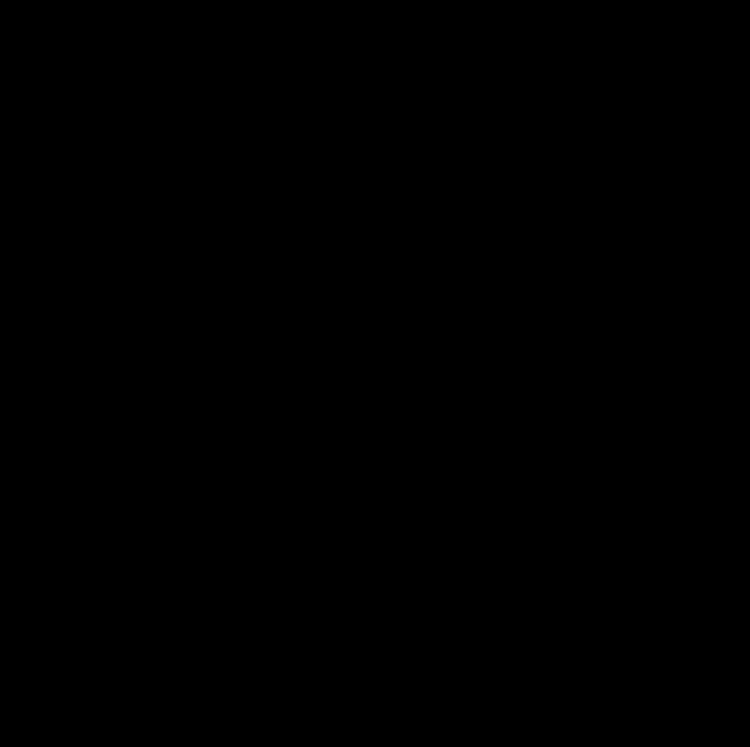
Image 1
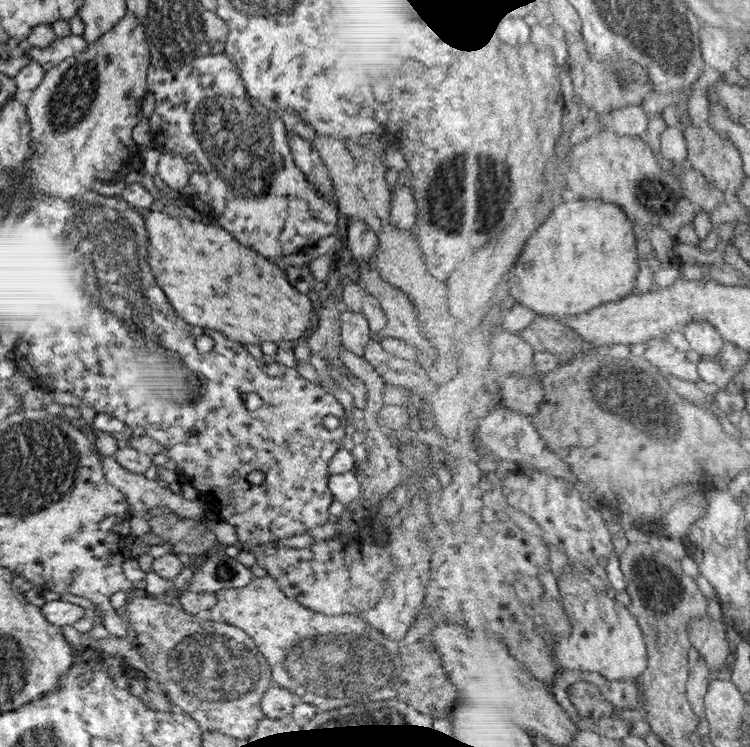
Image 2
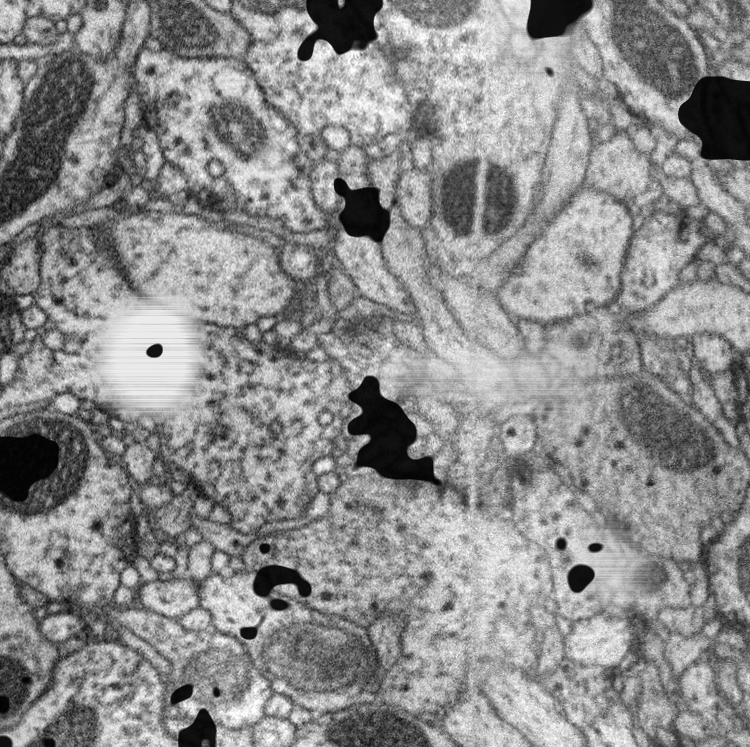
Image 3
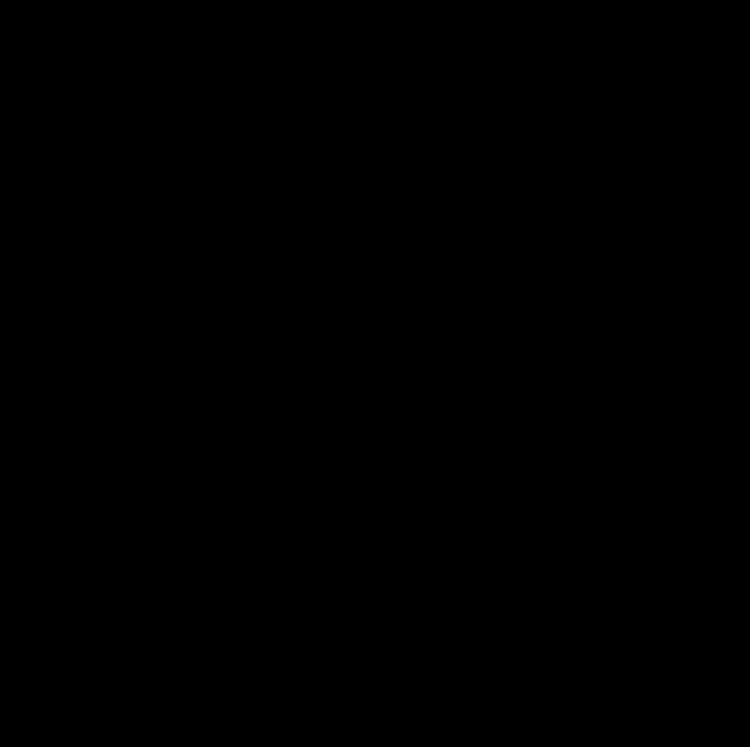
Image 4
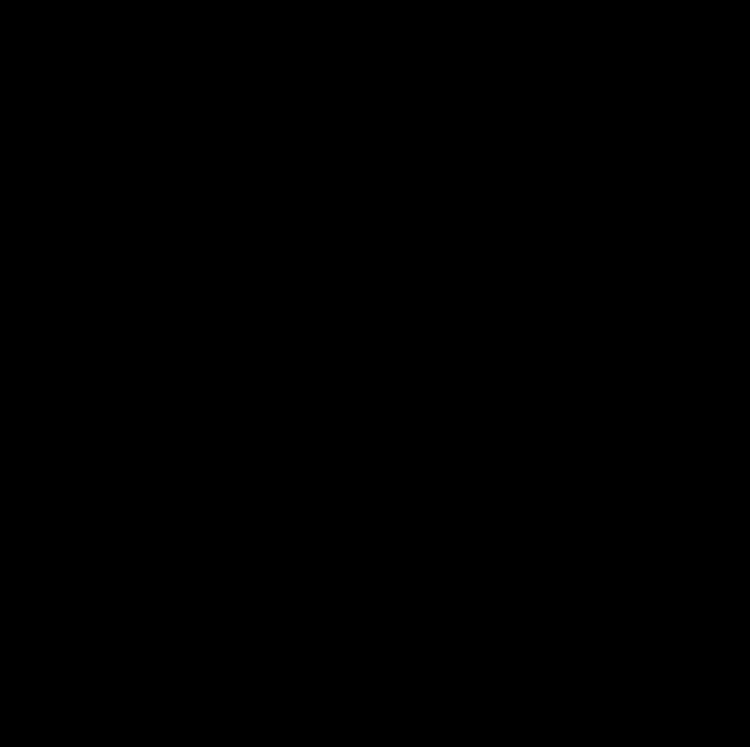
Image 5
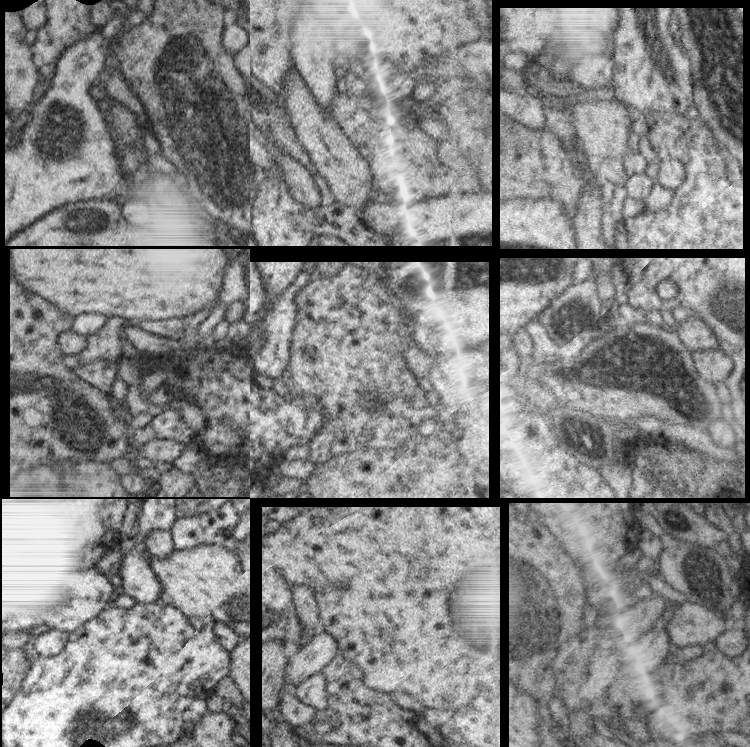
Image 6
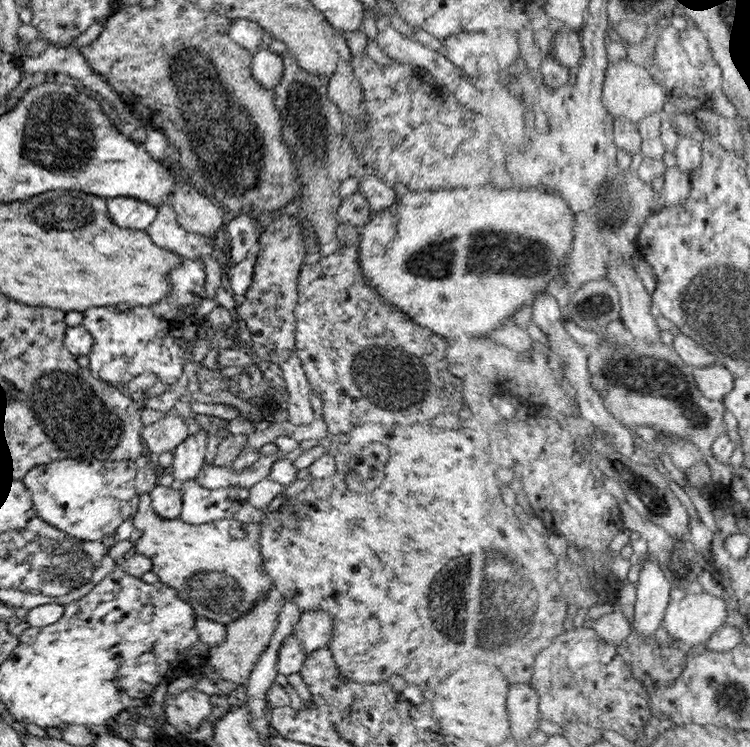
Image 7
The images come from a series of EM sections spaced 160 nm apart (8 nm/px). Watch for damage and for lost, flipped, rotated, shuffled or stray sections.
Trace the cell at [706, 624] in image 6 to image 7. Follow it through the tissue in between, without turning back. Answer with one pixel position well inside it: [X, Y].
[696, 618]

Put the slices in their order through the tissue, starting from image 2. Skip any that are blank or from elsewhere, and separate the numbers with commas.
2, 3, 6, 7

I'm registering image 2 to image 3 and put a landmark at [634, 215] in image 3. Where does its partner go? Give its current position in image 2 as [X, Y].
[630, 216]

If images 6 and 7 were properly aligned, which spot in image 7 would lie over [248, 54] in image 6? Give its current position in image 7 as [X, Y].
[264, 37]

